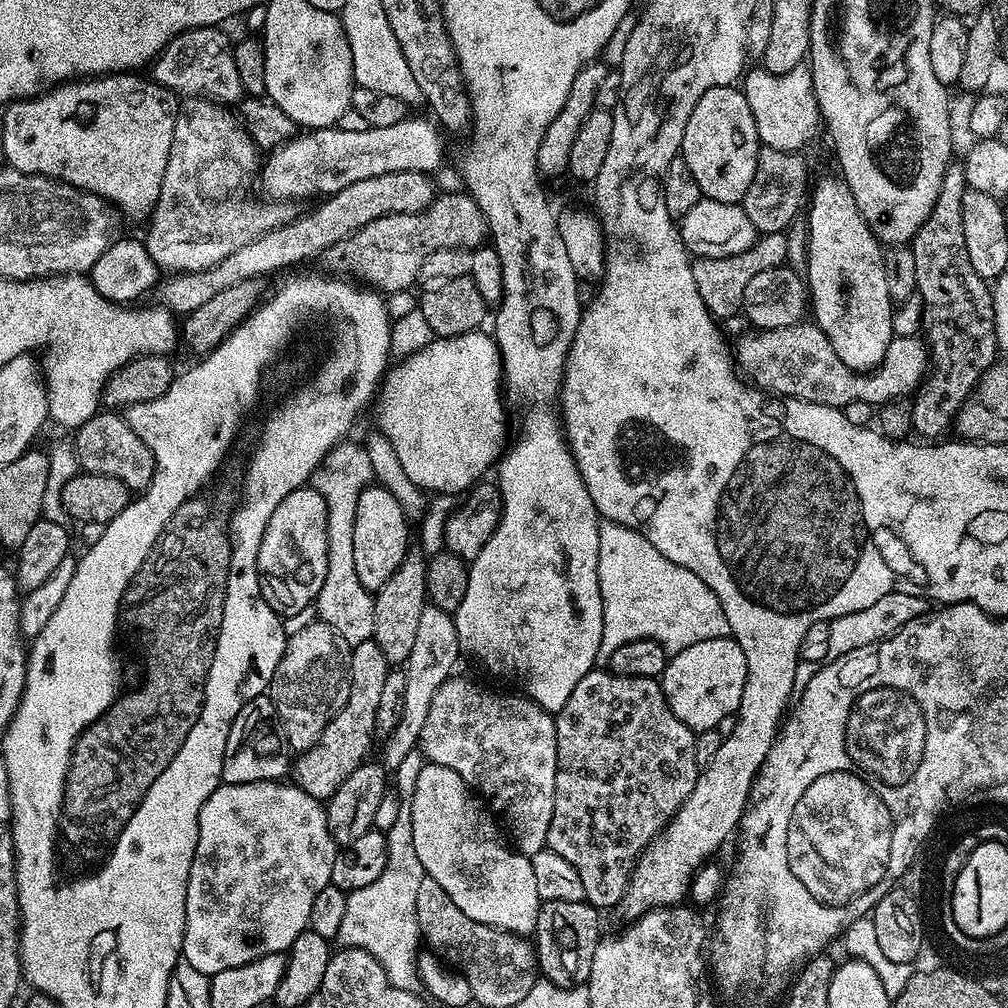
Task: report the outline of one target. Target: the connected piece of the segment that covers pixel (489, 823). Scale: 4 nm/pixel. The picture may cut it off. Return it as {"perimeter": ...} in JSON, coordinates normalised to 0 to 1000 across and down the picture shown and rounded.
{"perimeter":[[[422,757],[415,768],[409,794],[412,846],[419,855],[422,870],[435,875],[450,899],[462,907],[462,911],[523,930],[532,924],[532,912],[538,896],[534,887],[534,874],[530,872],[530,859],[525,850],[512,844],[505,836],[489,807],[481,799],[480,803],[475,796],[473,787],[465,782],[453,766],[446,764],[446,760]]]}

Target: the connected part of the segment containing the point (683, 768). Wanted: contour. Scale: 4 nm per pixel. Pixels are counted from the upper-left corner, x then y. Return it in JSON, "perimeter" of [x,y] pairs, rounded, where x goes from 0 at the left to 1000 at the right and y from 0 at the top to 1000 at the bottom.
{"perimeter":[[[588,665],[579,668],[577,677],[573,677],[573,681],[569,681],[569,688],[565,688],[562,692],[562,696],[556,699],[555,706],[551,707],[552,712],[552,779],[550,780],[550,808],[546,812],[546,823],[544,824],[543,840],[548,842],[550,847],[558,847],[558,851],[562,851],[562,855],[565,855],[565,859],[569,859],[569,863],[573,863],[573,871],[577,871],[577,883],[579,884],[579,892],[591,901],[596,903],[610,902],[615,896],[615,892],[619,886],[623,884],[623,877],[627,874],[627,865],[631,861],[631,854],[635,852],[636,845],[642,842],[643,838],[655,828],[659,820],[666,814],[667,809],[675,802],[677,796],[681,796],[681,792],[688,784],[690,779],[690,771],[692,763],[690,761],[690,753],[688,752],[688,740],[690,739],[690,727],[687,723],[682,722],[680,718],[670,710],[665,704],[665,700],[659,691],[659,684],[654,674],[645,671],[614,671],[602,665]]]}

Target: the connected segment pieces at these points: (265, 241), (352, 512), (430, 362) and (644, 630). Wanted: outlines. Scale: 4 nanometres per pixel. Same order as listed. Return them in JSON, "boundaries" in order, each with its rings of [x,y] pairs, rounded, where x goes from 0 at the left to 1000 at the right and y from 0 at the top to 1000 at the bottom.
{"boundaries":[[[[392,171],[375,173],[375,177],[363,177],[343,185],[339,188],[318,197],[317,203],[304,214],[298,213],[287,222],[265,230],[254,238],[249,238],[240,248],[225,254],[220,260],[208,266],[199,266],[197,270],[181,270],[174,273],[168,282],[160,281],[154,287],[158,301],[172,312],[186,312],[196,308],[208,296],[236,284],[236,280],[266,276],[269,270],[278,270],[281,266],[290,266],[301,258],[312,254],[318,255],[327,244],[349,234],[367,220],[380,214],[393,212],[411,212],[423,208],[433,197],[435,188],[429,184],[430,176],[420,171]]],[[[338,438],[326,446],[321,457],[310,469],[309,483],[319,490],[323,496],[323,526],[325,527],[325,561],[323,562],[323,577],[319,577],[319,585],[314,589],[312,596],[312,607],[314,607],[316,614],[325,619],[340,633],[341,638],[352,641],[369,634],[371,629],[371,601],[373,600],[370,588],[355,577],[355,565],[351,565],[351,514],[355,510],[355,494],[361,485],[370,479],[370,470],[367,462],[367,455],[364,453],[364,446],[360,439],[345,440]]],[[[480,327],[432,335],[397,359],[386,364],[375,386],[371,406],[373,417],[377,420],[374,421],[376,428],[390,440],[407,478],[422,489],[463,489],[479,473],[476,471],[491,456],[493,459],[497,455],[501,443],[498,349],[493,338],[491,341]]],[[[599,518],[593,530],[593,577],[595,578],[595,596],[599,606],[599,624],[593,641],[593,652],[602,657],[605,649],[613,645],[613,641],[621,641],[621,637],[629,637],[633,633],[645,633],[653,637],[659,646],[670,649],[681,645],[681,641],[688,641],[688,637],[696,637],[704,633],[716,633],[723,630],[720,609],[704,581],[692,573],[692,569],[685,569],[677,562],[665,558],[637,530],[625,526],[616,520]]]]}

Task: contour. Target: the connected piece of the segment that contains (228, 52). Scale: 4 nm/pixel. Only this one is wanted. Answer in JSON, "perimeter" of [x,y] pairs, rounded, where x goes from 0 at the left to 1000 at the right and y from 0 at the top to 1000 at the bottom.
{"perimeter":[[[217,27],[188,28],[180,36],[174,36],[159,55],[149,64],[150,78],[166,87],[168,91],[179,97],[201,97],[223,105],[230,105],[237,95],[243,94],[240,85],[240,77],[236,77],[236,65],[234,64],[234,54],[231,41],[226,41],[226,36]]]}

